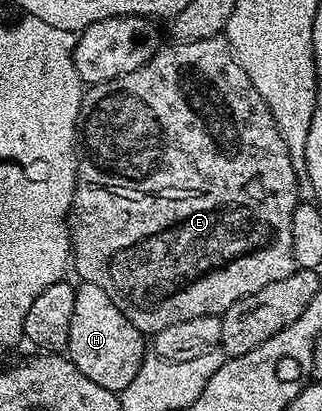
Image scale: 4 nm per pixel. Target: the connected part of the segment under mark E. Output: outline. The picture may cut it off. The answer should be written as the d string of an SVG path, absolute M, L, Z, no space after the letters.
M219 36L206 40L192 40L191 42L171 41L169 45L159 48L152 56L152 60L148 60L143 66L136 68L136 72L124 72L124 76L116 76L116 80L108 80L90 86L83 93L82 103L78 109L78 134L80 135L80 149L76 154L78 176L74 183L74 205L70 207L68 215L73 273L75 270L82 282L91 282L96 284L96 288L104 288L104 292L108 292L112 304L116 304L116 308L120 308L120 312L124 312L124 316L128 316L130 323L146 336L159 334L164 328L168 328L168 324L180 324L184 320L192 320L196 316L208 316L209 314L221 316L226 313L228 308L232 308L232 304L236 304L236 300L240 300L252 292L260 292L260 288L264 288L276 280L284 280L284 276L294 273L296 269L292 256L292 212L300 201L300 195L298 195L300 179L292 168L292 156L288 156L288 144L284 144L284 136L280 136L280 128L276 128L276 120L272 116L268 104L264 104L264 96L260 96L260 92L256 92L252 80L248 80L248 72L244 72L244 68L240 68L240 64L225 37Z

